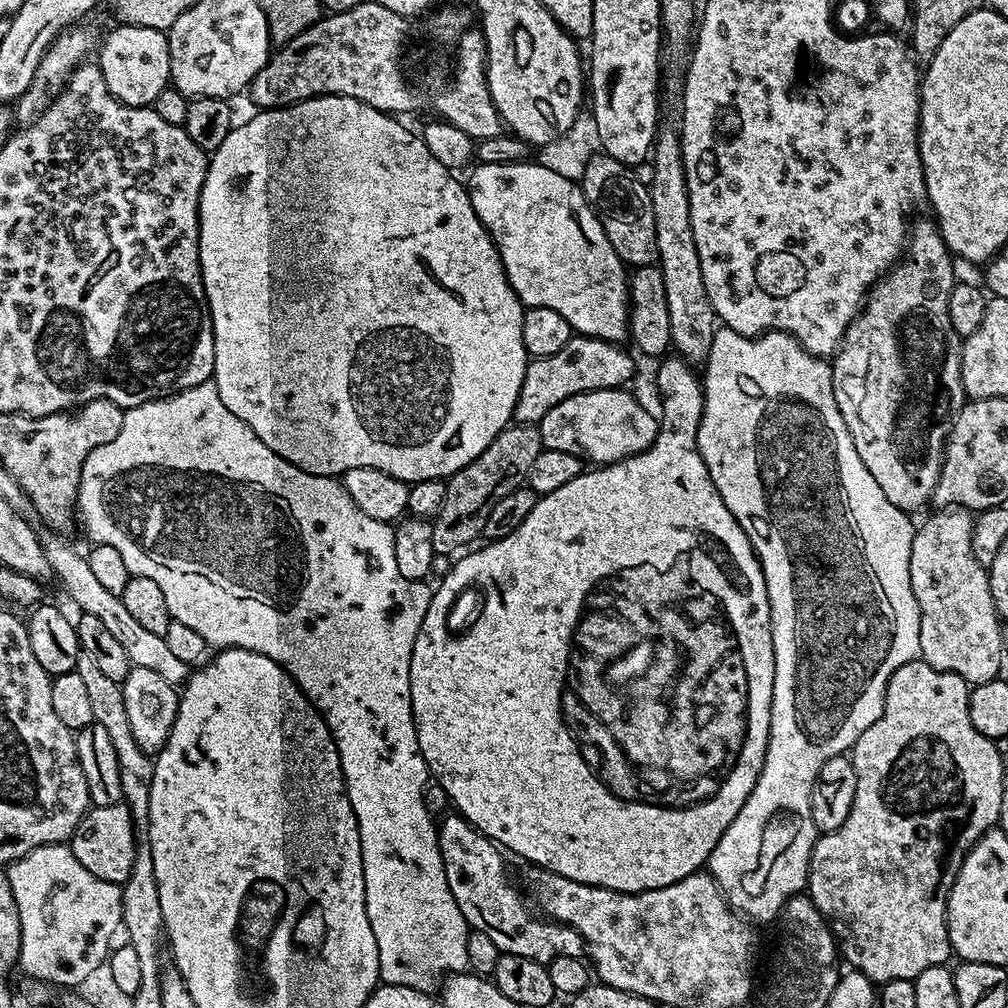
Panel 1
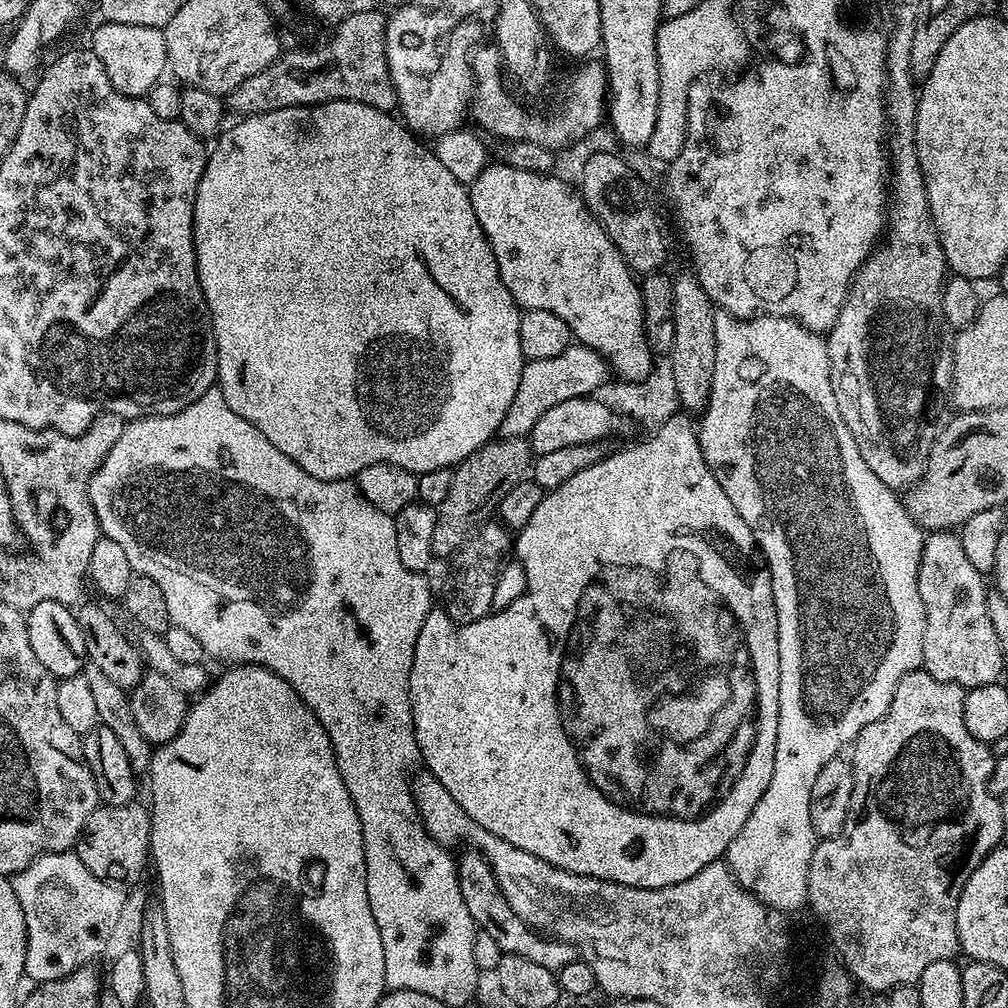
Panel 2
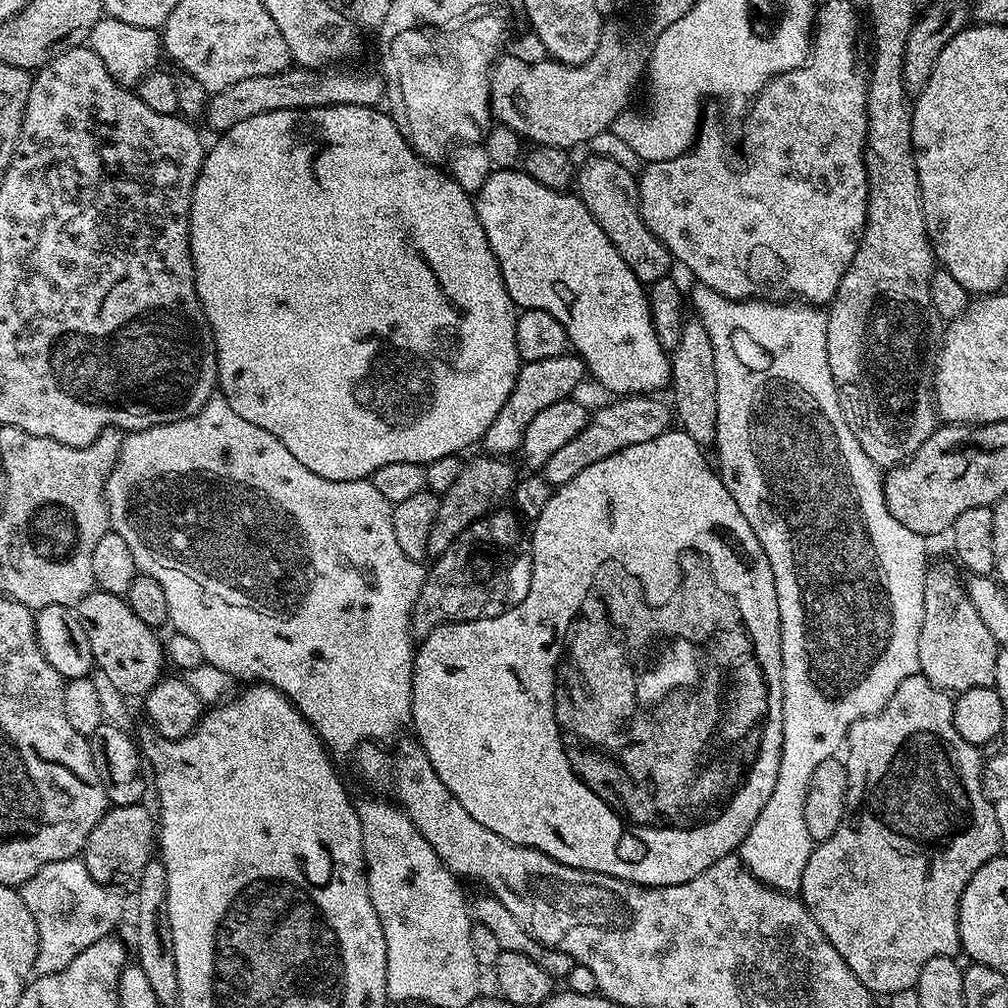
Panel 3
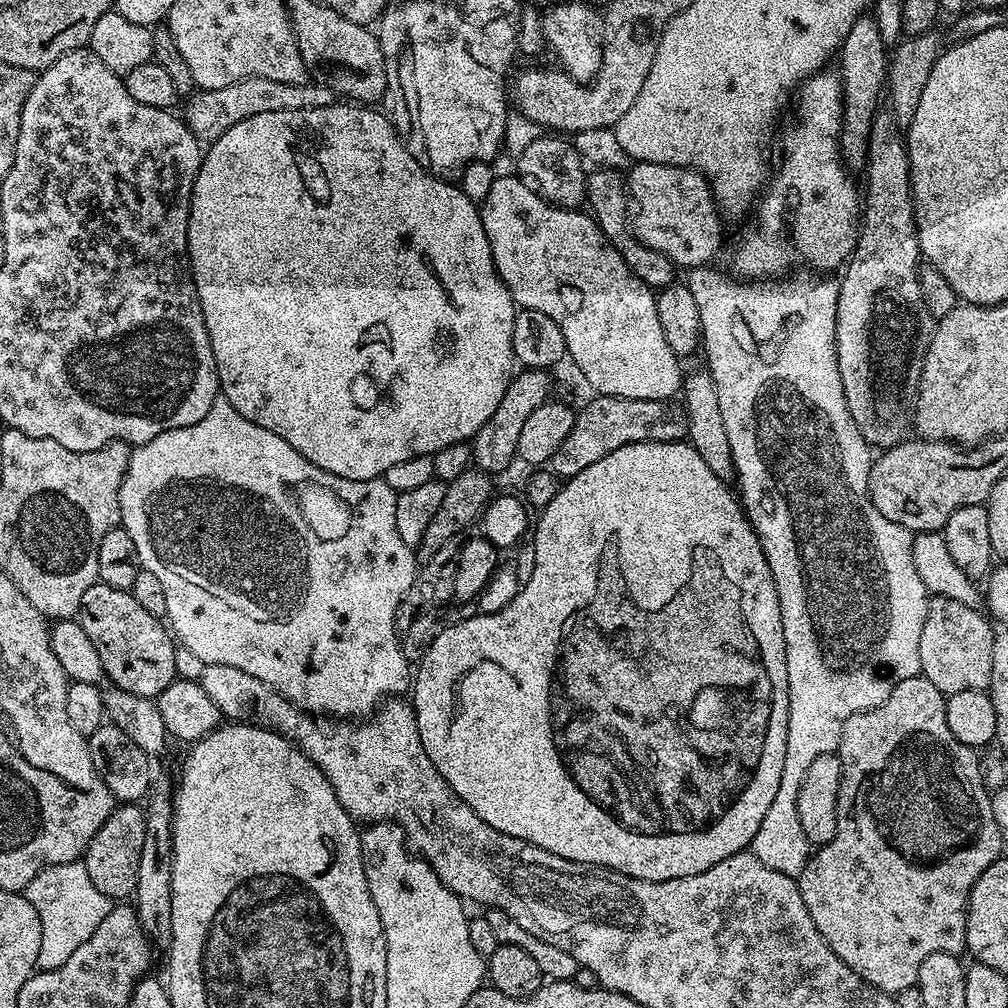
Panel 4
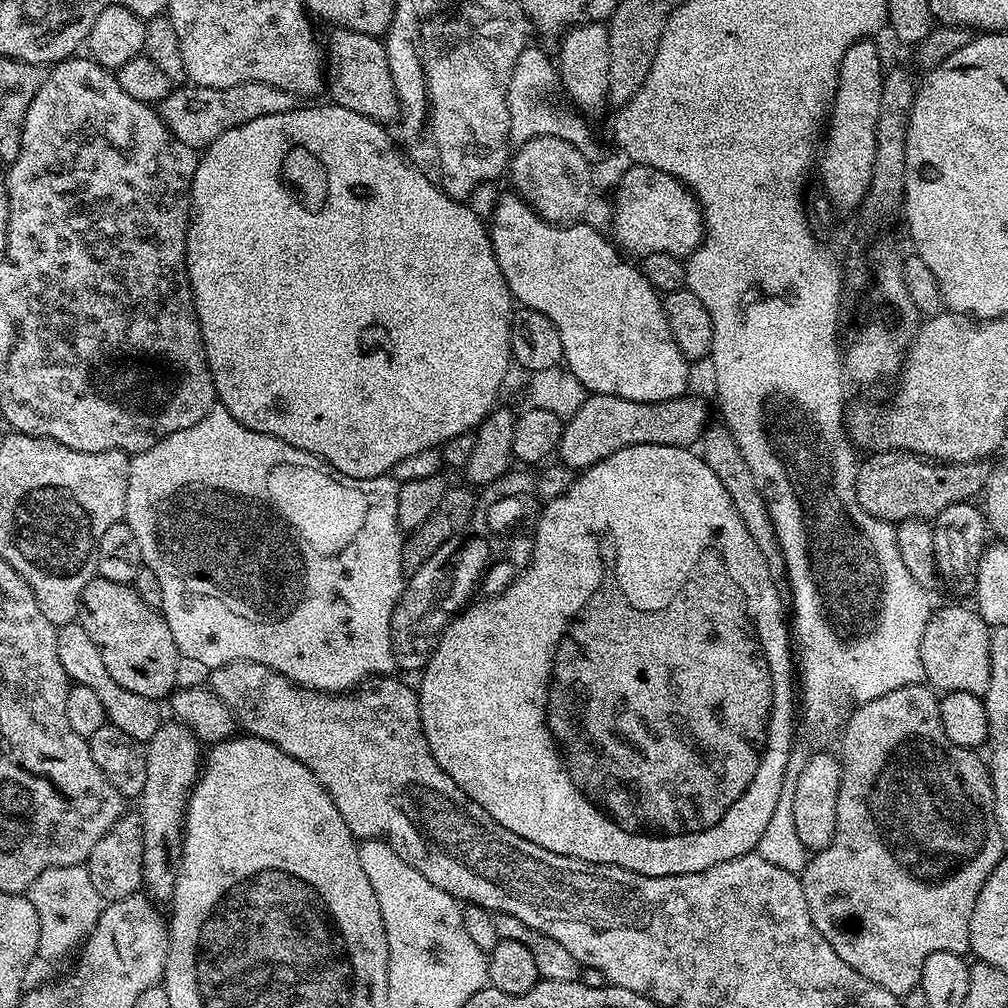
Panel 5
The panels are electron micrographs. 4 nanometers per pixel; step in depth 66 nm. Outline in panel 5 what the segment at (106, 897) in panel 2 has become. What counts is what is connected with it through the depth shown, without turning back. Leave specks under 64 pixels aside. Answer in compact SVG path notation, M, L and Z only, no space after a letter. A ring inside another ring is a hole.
M84 864L58 866L38 874L26 895L34 910L38 910L39 955L48 960L56 960L59 956L66 955L71 948L79 949L92 933L106 903L98 890L94 890L94 882L90 882L90 874Z

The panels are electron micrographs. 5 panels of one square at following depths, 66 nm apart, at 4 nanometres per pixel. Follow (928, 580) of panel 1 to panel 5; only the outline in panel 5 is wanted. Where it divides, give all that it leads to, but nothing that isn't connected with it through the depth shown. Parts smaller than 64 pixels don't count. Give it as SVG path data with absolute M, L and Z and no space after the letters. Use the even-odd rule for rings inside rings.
M960 604L937 607L926 622L926 634L922 634L920 657L924 667L924 680L933 689L945 692L965 692L983 697L990 686L990 626L979 611Z

